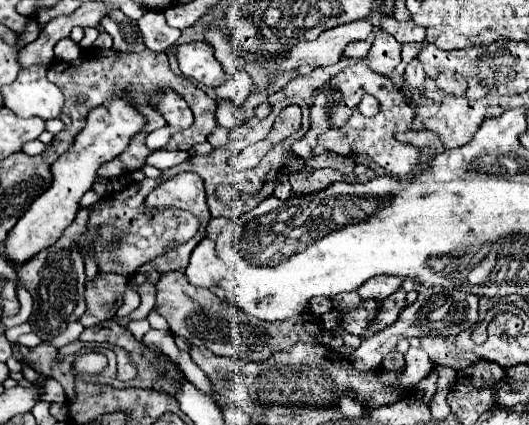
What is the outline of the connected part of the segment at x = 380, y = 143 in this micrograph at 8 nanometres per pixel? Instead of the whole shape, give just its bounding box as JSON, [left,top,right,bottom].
[319,61,421,179]

